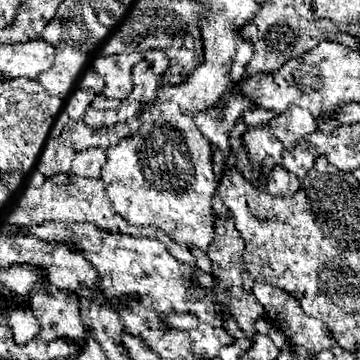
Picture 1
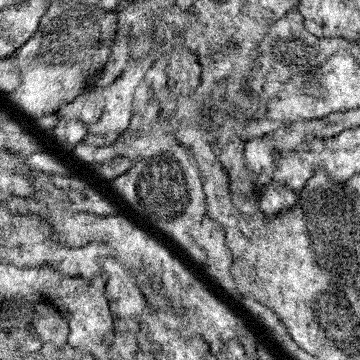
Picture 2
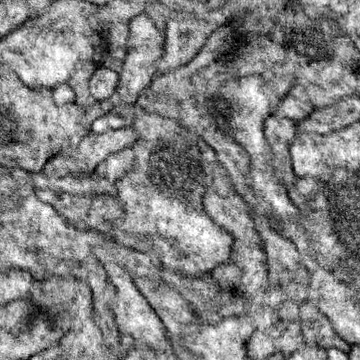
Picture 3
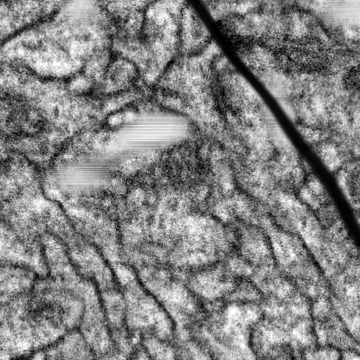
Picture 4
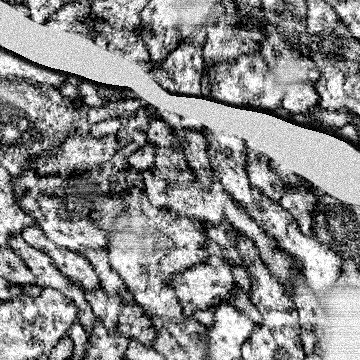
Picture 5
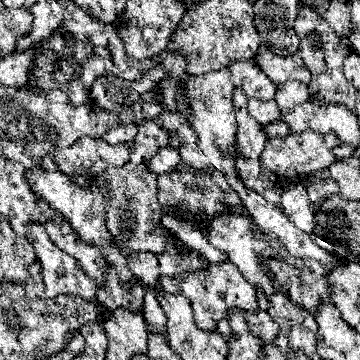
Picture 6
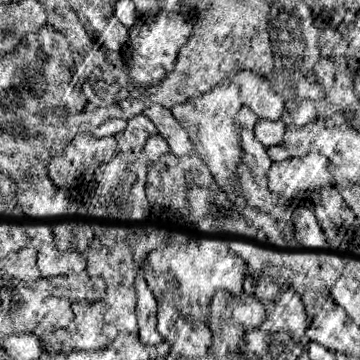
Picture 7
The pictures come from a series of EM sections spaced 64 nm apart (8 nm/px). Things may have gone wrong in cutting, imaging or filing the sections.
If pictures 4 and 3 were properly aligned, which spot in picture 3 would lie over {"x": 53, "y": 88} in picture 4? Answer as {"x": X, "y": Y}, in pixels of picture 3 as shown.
{"x": 41, "y": 96}

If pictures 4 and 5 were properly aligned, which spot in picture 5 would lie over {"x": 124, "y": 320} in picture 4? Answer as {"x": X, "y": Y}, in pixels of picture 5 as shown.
{"x": 111, "y": 328}

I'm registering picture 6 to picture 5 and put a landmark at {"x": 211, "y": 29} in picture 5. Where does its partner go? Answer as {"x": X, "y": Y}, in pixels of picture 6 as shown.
{"x": 197, "y": 41}

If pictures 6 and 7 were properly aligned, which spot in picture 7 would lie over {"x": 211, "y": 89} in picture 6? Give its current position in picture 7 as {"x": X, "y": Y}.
{"x": 219, "y": 107}

